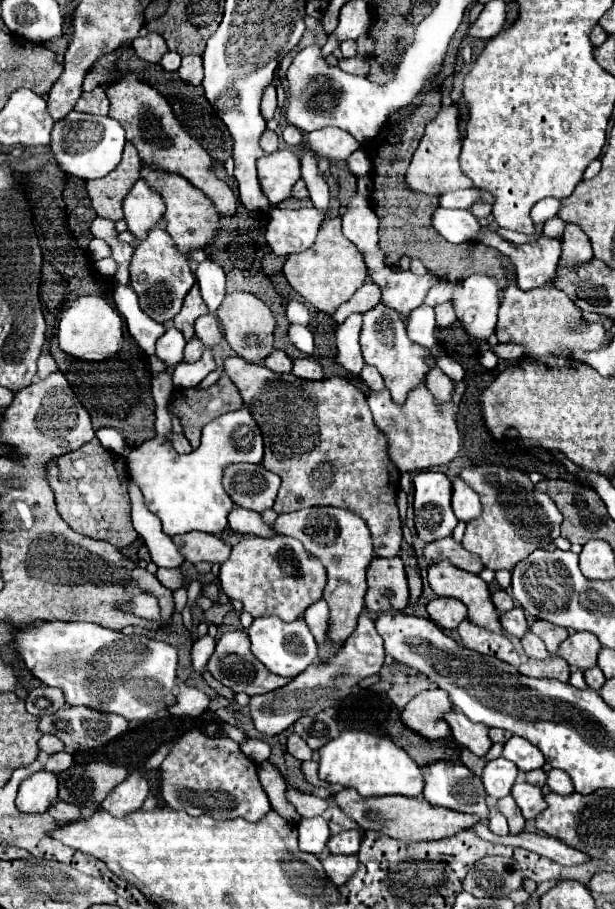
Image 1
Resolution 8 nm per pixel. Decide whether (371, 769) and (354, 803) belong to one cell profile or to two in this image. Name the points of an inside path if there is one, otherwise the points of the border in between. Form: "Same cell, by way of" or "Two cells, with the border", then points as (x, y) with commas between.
Two cells, with the border (338, 788), (351, 788), (357, 790), (364, 798), (387, 796), (417, 798), (418, 796), (422, 795)

